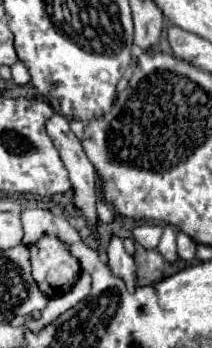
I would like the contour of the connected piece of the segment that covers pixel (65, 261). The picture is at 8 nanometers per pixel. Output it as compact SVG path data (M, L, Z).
M44 234L38 242L30 244L28 250L32 277L44 296L62 296L76 284L80 276L80 262L60 238Z

